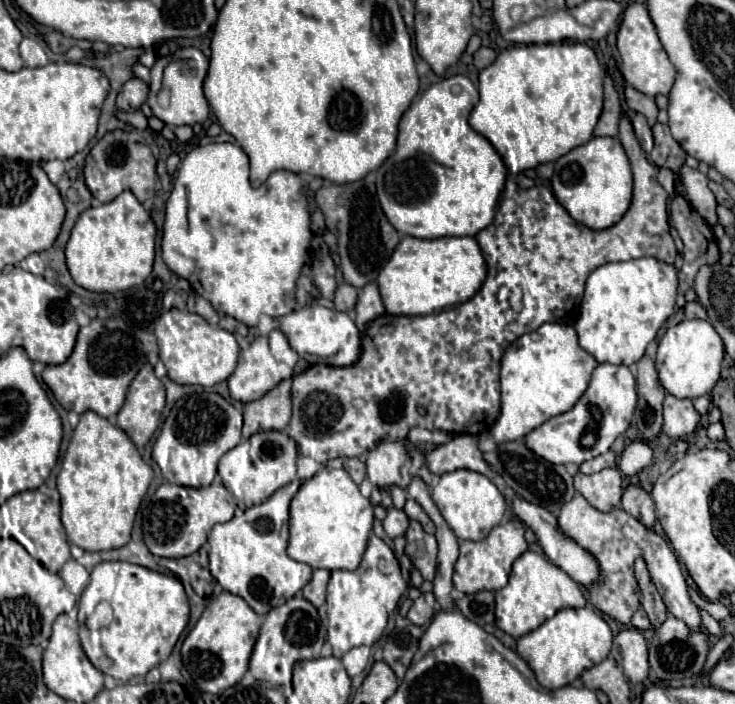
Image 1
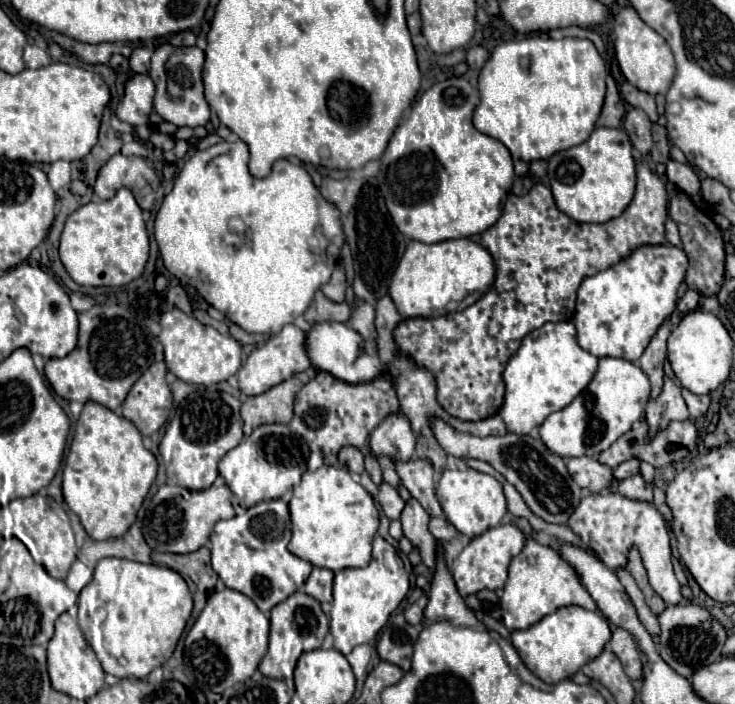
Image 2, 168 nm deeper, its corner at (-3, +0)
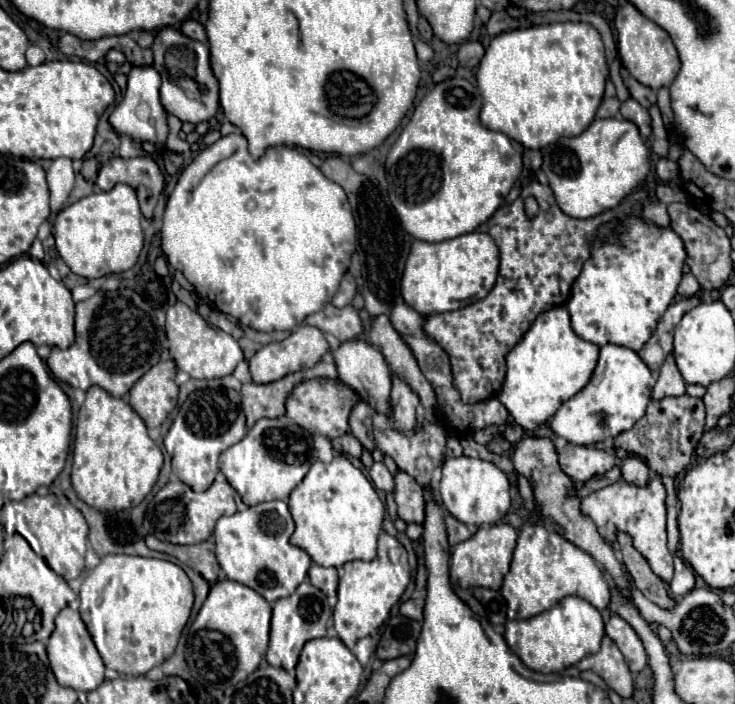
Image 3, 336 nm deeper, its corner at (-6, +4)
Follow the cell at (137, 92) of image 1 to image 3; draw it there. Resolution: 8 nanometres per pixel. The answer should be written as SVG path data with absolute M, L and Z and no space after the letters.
M134 66L128 74L128 88L122 98L122 102L114 108L110 114L110 124L116 130L116 134L130 136L134 142L152 142L152 144L164 144L168 138L168 122L166 122L166 110L160 104L160 74L152 66Z

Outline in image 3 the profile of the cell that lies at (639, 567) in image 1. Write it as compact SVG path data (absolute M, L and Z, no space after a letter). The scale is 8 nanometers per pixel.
M618 532L618 534L616 534L616 542L618 542L618 546L620 546L624 566L626 566L628 574L632 576L636 588L638 588L648 600L652 600L654 604L658 604L660 608L672 610L676 602L668 596L668 592L666 592L666 588L664 588L664 582L652 572L652 568L650 568L650 564L646 562L646 558L632 546L632 538L630 538L626 532Z

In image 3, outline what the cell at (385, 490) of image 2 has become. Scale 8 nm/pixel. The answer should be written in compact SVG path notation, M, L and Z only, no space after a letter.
M374 462L370 468L370 478L374 482L374 486L382 492L392 492L394 490L394 478L388 472L388 468L382 462Z

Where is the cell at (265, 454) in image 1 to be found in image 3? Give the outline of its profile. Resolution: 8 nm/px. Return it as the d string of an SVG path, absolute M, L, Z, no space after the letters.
M262 418L252 426L252 430L238 444L230 446L226 452L220 454L218 474L226 476L226 480L240 494L240 498L246 506L254 506L254 504L270 502L270 500L288 500L290 492L302 482L302 478L306 476L306 472L310 470L310 466L316 460L318 458L316 458L316 452L314 452L314 442L312 442L310 432L306 432L304 428L300 428L292 420Z

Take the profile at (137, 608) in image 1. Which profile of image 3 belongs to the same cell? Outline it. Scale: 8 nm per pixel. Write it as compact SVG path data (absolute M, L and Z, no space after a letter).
M108 554L88 572L80 588L80 616L106 664L128 676L144 676L174 654L194 604L186 572L158 558Z

